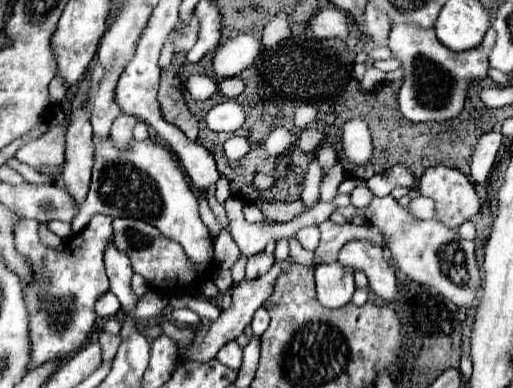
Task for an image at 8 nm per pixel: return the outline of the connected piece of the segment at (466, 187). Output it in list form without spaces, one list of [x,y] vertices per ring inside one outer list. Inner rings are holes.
[[[444,165],[430,167],[422,175],[418,191],[420,195],[434,199],[436,219],[446,227],[460,227],[480,211],[474,185],[458,169]]]

